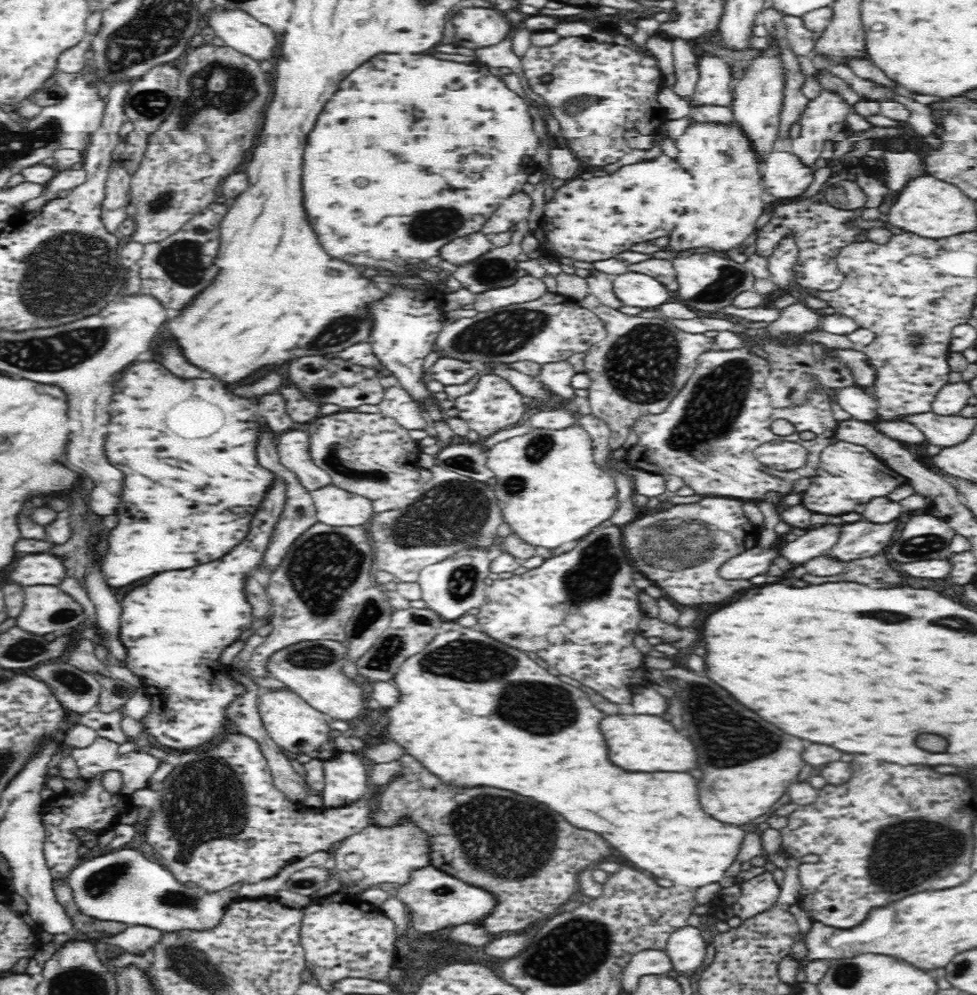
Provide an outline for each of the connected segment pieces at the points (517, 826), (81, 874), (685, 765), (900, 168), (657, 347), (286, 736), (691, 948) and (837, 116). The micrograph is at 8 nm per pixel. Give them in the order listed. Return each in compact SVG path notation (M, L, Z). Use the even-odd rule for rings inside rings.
M402 756L400 762L402 772L380 794L378 808L372 812L373 824L390 828L402 824L404 820L411 822L428 837L430 865L462 880L464 884L490 892L496 898L496 906L488 916L482 918L480 924L488 934L520 932L538 922L540 918L556 915L562 905L580 893L579 872L593 868L614 851L596 832L568 824L560 814L552 812L540 802L496 788L472 788L460 792L446 790L440 788L440 784L436 784L436 778L432 778L430 772L424 772L424 768L420 768L420 764L410 756Z
M129 846L85 858L70 870L64 883L73 892L72 898L85 916L103 924L142 925L166 932L216 926L224 916L225 906L238 900L238 890L243 884L238 882L220 892L208 891L202 895L194 886L178 882L157 860Z
M616 714L600 720L600 734L608 746L608 760L624 772L686 772L694 768L694 748L690 742L676 734L670 722L658 716Z
M884 152L882 158L888 165L886 172L886 184L892 192L898 192L912 176L920 176L922 174L922 164L918 162L920 156L914 152Z
M591 295L579 304L596 314L606 331L604 339L588 348L584 356L584 373L590 379L590 414L609 428L612 433L609 449L616 450L625 443L628 430L639 416L664 412L672 396L676 396L676 390L680 390L695 372L699 357L715 349L715 338L682 332L666 320L628 316L602 306ZM664 348L666 354L660 354Z
M280 688L280 690L262 691L258 702L259 715L265 731L269 738L284 750L289 750L294 754L315 755L318 748L334 736L330 732L330 726L328 726L331 717L312 708L301 696L290 689Z
M689 924L670 934L664 951L678 976L690 978L704 964L706 941L702 933L702 929Z
M823 90L818 98L808 102L799 123L801 132L792 141L790 150L799 163L815 171L824 142L832 140L838 132L846 129L846 116L851 113L849 106L835 92Z

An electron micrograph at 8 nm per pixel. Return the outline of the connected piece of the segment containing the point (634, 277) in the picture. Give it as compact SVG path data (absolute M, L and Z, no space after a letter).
M628 271L611 276L616 297L625 305L651 310L670 300L670 292L653 276Z

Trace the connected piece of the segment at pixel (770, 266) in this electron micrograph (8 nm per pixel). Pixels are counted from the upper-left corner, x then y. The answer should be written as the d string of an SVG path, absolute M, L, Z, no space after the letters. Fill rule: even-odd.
M784 235L775 245L772 254L767 258L767 269L770 279L781 292L785 292L795 280L794 266L798 260L799 250L792 235Z

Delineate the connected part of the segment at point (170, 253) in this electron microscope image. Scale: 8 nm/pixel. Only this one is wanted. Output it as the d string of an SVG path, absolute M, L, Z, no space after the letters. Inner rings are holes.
M224 203L209 204L202 212L195 214L178 232L159 243L146 244L136 266L141 278L141 293L154 297L164 309L182 310L194 302L198 294L214 282L220 274L215 265L220 242L220 223L228 212Z

